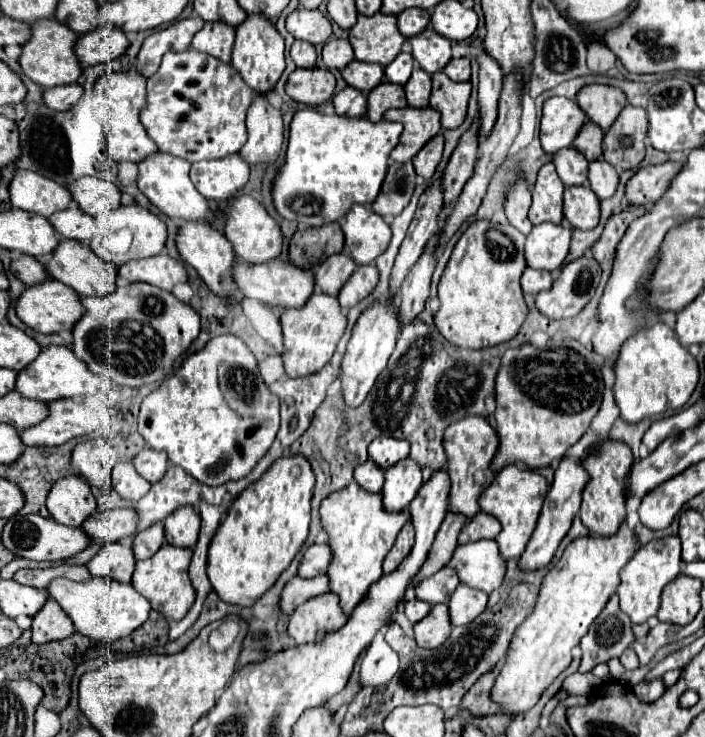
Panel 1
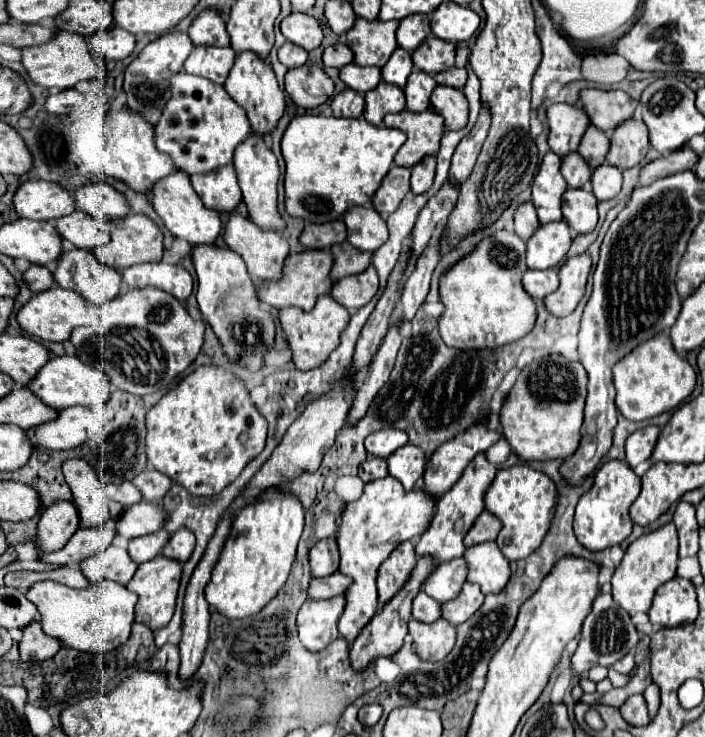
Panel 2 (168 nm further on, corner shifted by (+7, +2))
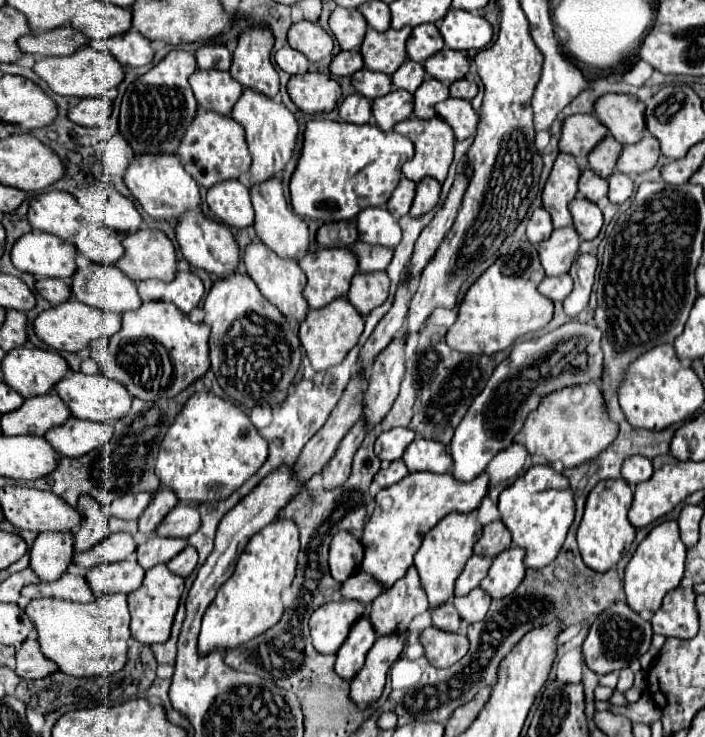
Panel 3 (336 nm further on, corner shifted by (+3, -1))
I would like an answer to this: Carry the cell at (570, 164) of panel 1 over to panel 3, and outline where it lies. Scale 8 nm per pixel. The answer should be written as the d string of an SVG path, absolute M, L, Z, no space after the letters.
M584 169L584 171L582 171L582 177L580 177L580 193L582 193L588 201L598 203L602 197L606 197L606 193L608 193L608 183L606 183L606 179L594 175L594 171Z

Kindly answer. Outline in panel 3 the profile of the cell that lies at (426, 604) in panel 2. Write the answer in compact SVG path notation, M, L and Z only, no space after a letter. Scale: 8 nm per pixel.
M452 601L444 603L438 609L430 609L430 613L432 613L434 627L438 627L442 631L456 633L460 629L460 625L462 625L462 619L460 619L460 615L458 615L458 611L456 611L456 607L454 607Z

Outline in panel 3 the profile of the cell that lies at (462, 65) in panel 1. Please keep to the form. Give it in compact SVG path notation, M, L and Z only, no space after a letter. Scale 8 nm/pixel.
M460 79L460 81L450 85L450 97L472 101L476 97L476 93L478 93L478 85L470 79Z

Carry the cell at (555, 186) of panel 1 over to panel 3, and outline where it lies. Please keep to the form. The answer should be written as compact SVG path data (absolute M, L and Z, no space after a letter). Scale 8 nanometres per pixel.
M560 153L542 191L544 209L552 215L554 229L572 225L568 203L578 193L578 179L580 179L580 165L576 163L576 157Z

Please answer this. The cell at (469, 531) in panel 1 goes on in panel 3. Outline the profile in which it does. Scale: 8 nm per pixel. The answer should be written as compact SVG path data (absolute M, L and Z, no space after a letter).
M492 521L484 527L482 537L474 545L474 553L492 559L498 553L510 549L510 545L512 545L512 537L510 537L510 531L506 529L506 525L502 521Z

